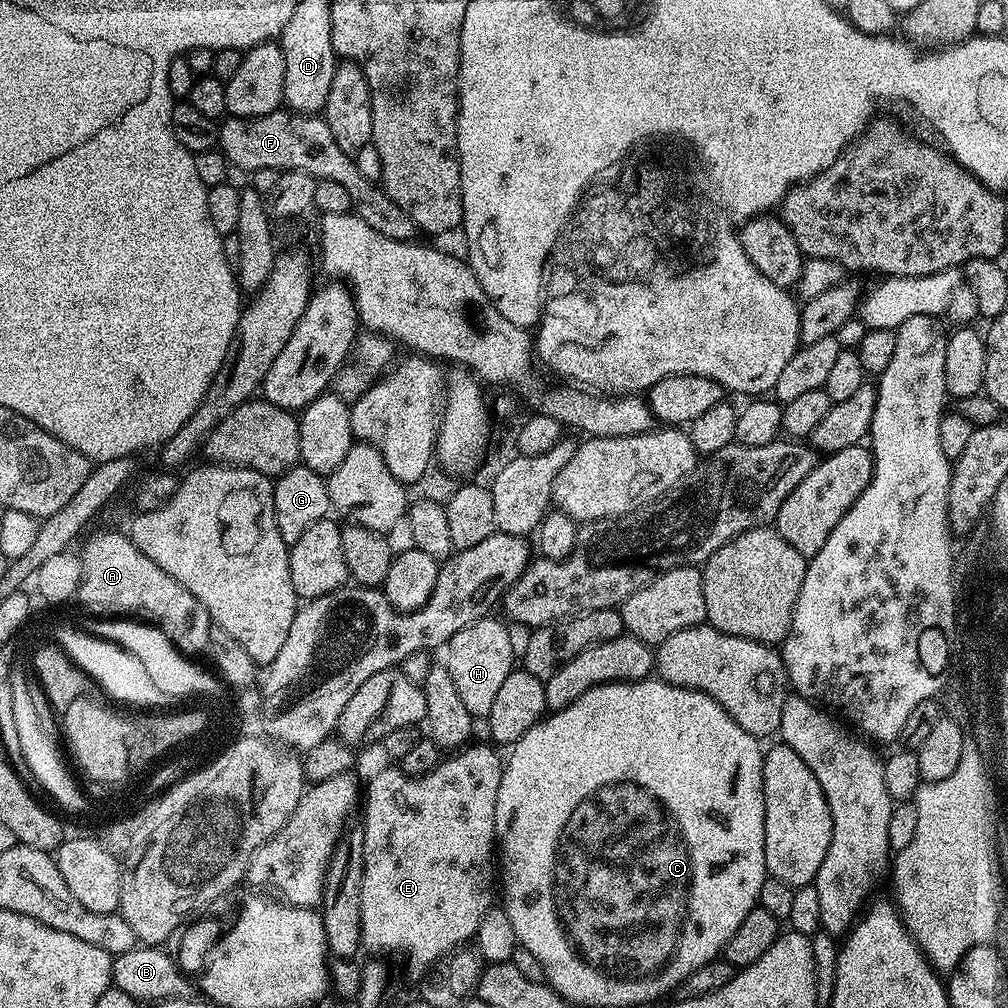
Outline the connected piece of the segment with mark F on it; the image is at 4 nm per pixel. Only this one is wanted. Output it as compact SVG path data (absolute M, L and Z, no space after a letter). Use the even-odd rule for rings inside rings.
M291 110L271 112L265 116L229 115L220 124L218 148L227 156L233 169L245 168L248 174L263 168L273 168L281 173L302 170L315 180L338 182L350 194L352 212L362 218L370 230L378 230L378 234L386 234L386 238L417 239L418 229L406 210L393 204L377 181L362 178L362 170L358 170L355 159L348 156L342 146L338 146L323 115Z

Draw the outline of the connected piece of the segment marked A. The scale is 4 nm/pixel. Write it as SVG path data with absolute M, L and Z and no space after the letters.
M96 532L88 541L84 552L79 553L84 567L84 580L80 584L78 600L88 608L105 608L108 614L123 614L128 618L143 618L156 625L173 641L177 650L189 658L199 652L207 653L210 630L213 626L210 614L182 582L170 578L162 566L154 566L138 546L134 546L131 535L120 532Z

